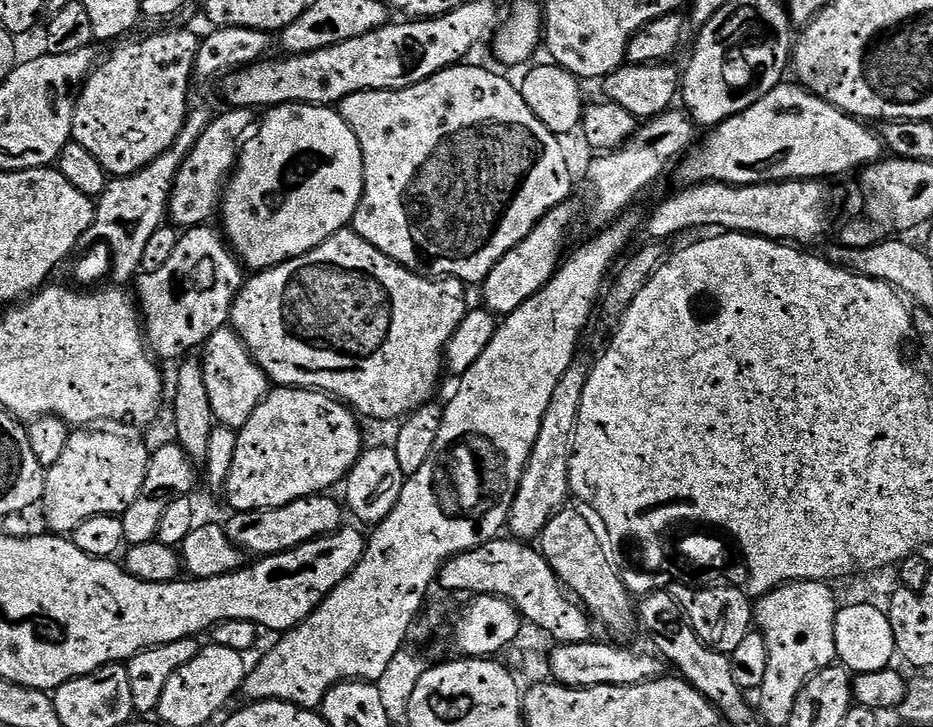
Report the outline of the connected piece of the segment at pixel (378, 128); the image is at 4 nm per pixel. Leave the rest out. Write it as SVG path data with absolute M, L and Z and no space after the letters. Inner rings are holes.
M461 62L453 64L451 68L442 68L430 78L409 88L398 88L390 92L355 92L340 101L338 111L358 138L364 159L364 193L358 202L356 213L352 215L351 231L357 232L362 239L370 242L370 246L386 254L395 264L400 264L418 276L483 282L488 271L510 251L508 244L516 244L516 236L520 236L524 228L534 230L548 211L554 210L573 195L572 172L568 169L568 160L560 145L563 144L561 137L551 132L533 114L530 106L526 106L519 87L488 68L475 68L468 63Z

